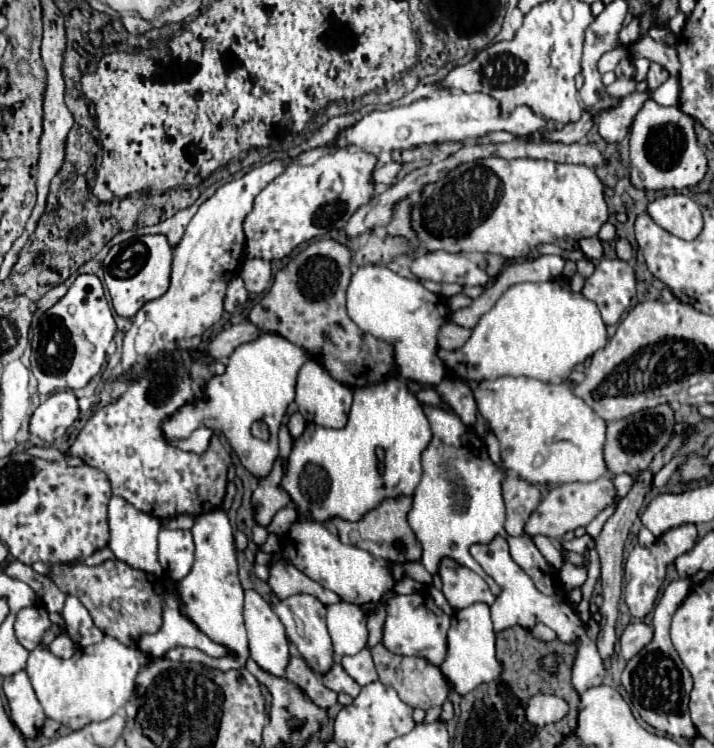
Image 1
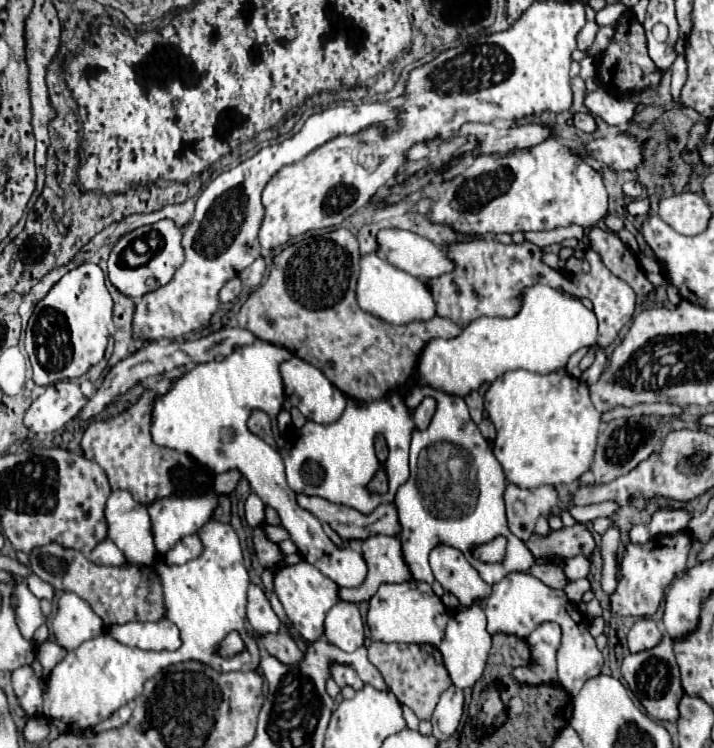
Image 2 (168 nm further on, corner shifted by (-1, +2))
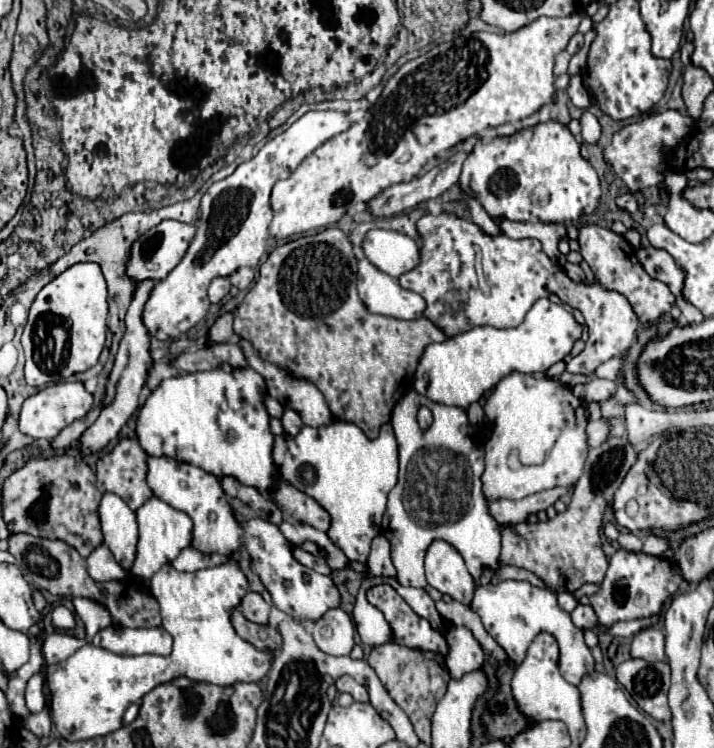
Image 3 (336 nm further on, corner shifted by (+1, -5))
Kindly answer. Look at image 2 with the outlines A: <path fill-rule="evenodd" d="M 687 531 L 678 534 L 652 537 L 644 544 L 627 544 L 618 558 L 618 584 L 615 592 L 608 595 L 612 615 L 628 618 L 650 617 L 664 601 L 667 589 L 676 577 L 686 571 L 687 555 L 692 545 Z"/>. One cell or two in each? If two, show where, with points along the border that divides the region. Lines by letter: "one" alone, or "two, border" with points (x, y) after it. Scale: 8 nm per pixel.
A: one

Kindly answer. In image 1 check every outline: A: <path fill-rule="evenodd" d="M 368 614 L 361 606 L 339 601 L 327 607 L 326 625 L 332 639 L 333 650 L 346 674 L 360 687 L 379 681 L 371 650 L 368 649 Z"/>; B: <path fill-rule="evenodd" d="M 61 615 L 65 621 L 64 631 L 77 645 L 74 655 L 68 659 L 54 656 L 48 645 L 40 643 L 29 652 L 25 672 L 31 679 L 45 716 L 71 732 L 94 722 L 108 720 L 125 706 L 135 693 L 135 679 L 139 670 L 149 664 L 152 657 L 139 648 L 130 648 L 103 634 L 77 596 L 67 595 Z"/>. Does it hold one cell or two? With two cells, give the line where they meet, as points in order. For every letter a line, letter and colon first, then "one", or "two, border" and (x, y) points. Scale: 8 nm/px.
A: two, border (367, 647), (363, 647), (356, 653), (343, 655), (339, 659)
B: two, border (105, 635), (96, 643), (86, 647), (77, 647)

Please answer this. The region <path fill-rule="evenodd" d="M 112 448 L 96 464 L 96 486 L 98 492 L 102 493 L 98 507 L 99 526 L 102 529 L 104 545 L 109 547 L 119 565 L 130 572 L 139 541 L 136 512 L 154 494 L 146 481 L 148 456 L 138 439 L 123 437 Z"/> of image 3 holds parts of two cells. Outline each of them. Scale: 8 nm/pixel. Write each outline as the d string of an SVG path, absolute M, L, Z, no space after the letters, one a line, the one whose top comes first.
M123 437L116 442L113 449L99 458L96 464L96 486L98 492L115 493L124 499L133 511L141 508L148 499L154 497L149 484L147 484L147 453L141 447L138 439Z
M115 493L102 494L99 502L99 526L104 545L109 547L119 565L130 572L139 541L136 511Z

